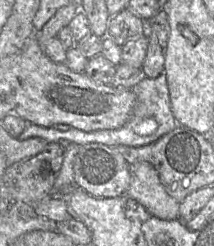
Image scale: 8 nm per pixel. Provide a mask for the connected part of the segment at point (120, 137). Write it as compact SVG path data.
M163 71L156 78L144 77L131 89L135 95L135 104L128 121L118 129L104 129L86 132L71 128L62 131L55 127L42 127L36 124L28 124L26 129L17 137L18 140L39 137L45 139L48 143L59 141L70 141L78 145L88 143L100 143L108 147L117 145L124 146L144 146L148 145L176 127L176 120L171 111L169 90L166 81L166 75Z

